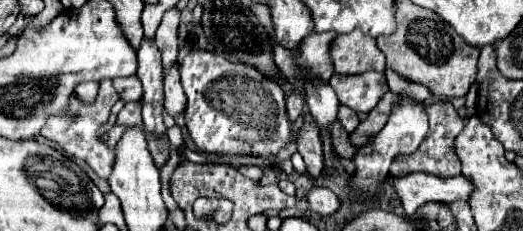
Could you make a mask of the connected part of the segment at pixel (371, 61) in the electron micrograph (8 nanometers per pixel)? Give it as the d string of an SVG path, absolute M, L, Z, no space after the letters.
M353 30L347 36L335 36L329 48L335 74L361 74L367 70L385 70L383 52L377 48L375 38Z

